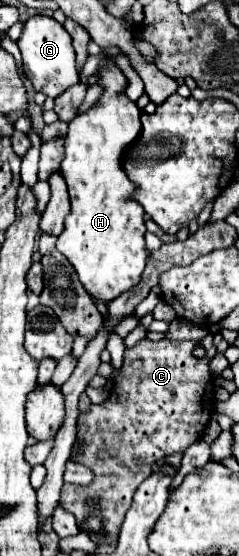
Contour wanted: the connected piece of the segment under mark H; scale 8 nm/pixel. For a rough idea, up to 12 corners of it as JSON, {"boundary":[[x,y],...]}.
{"boundary":[[112,56],[70,120],[58,250],[110,302],[140,282],[144,210],[122,170],[140,110]]}

